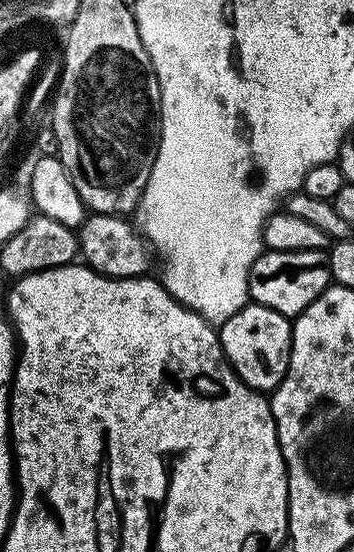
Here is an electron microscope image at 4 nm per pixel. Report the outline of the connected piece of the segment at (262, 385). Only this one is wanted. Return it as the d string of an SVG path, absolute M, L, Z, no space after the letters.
M248 303L237 315L218 326L223 353L235 373L251 389L274 391L285 379L291 358L292 318L281 315L264 305Z

